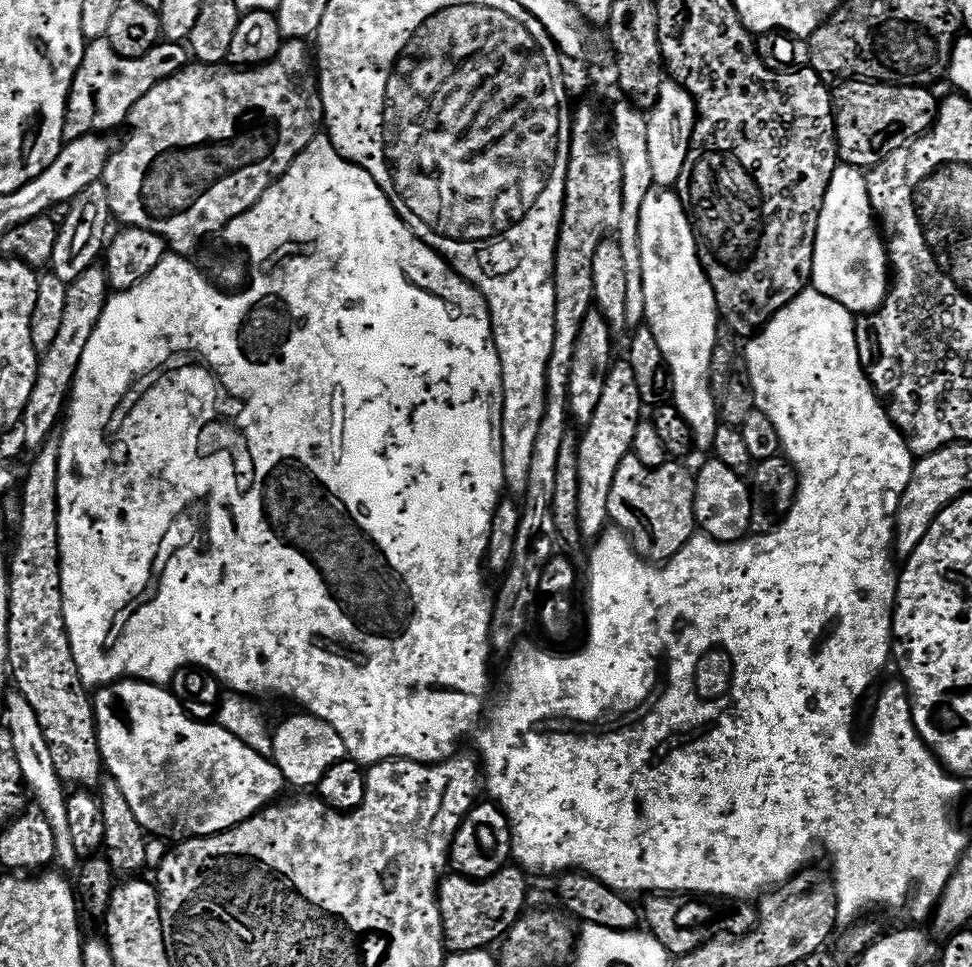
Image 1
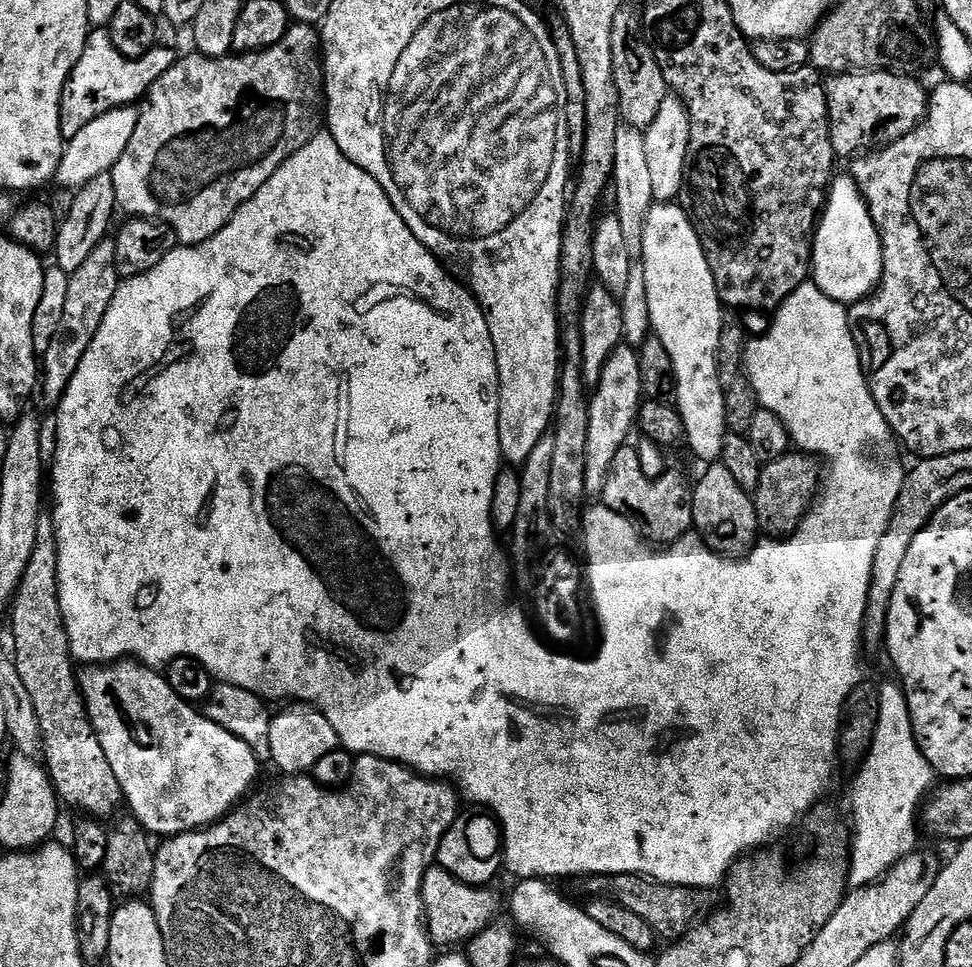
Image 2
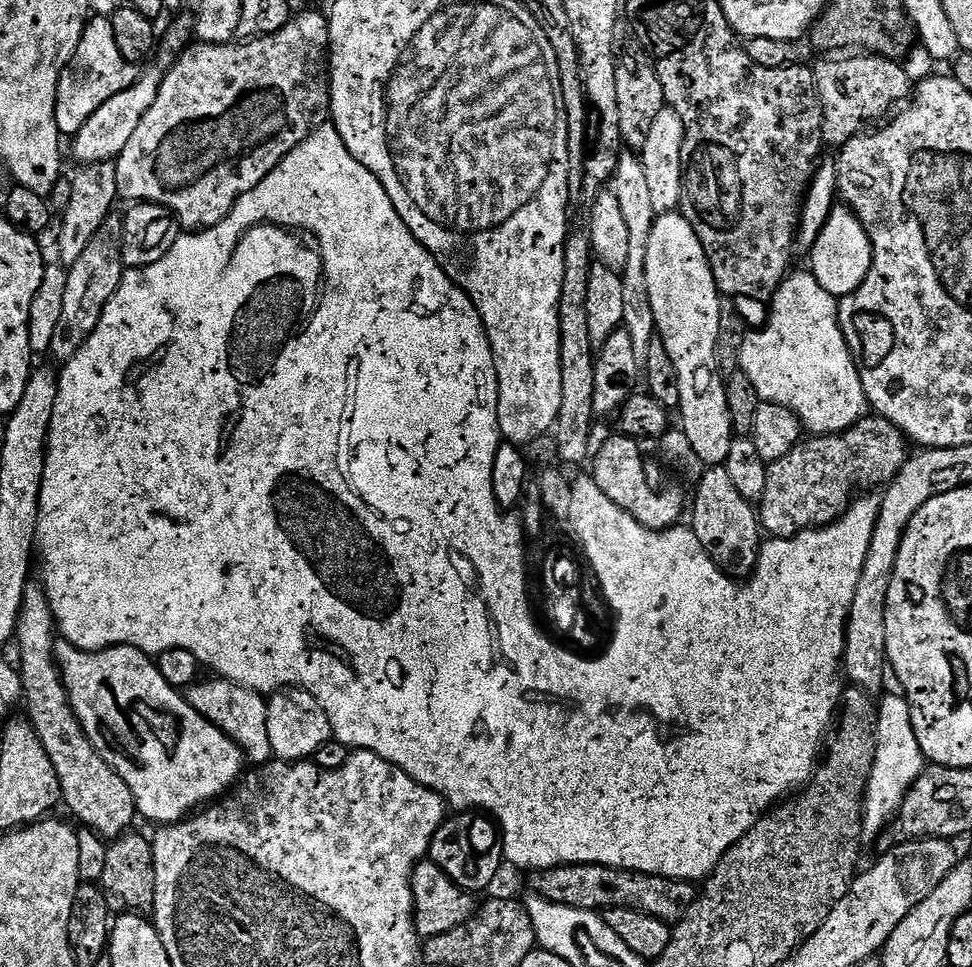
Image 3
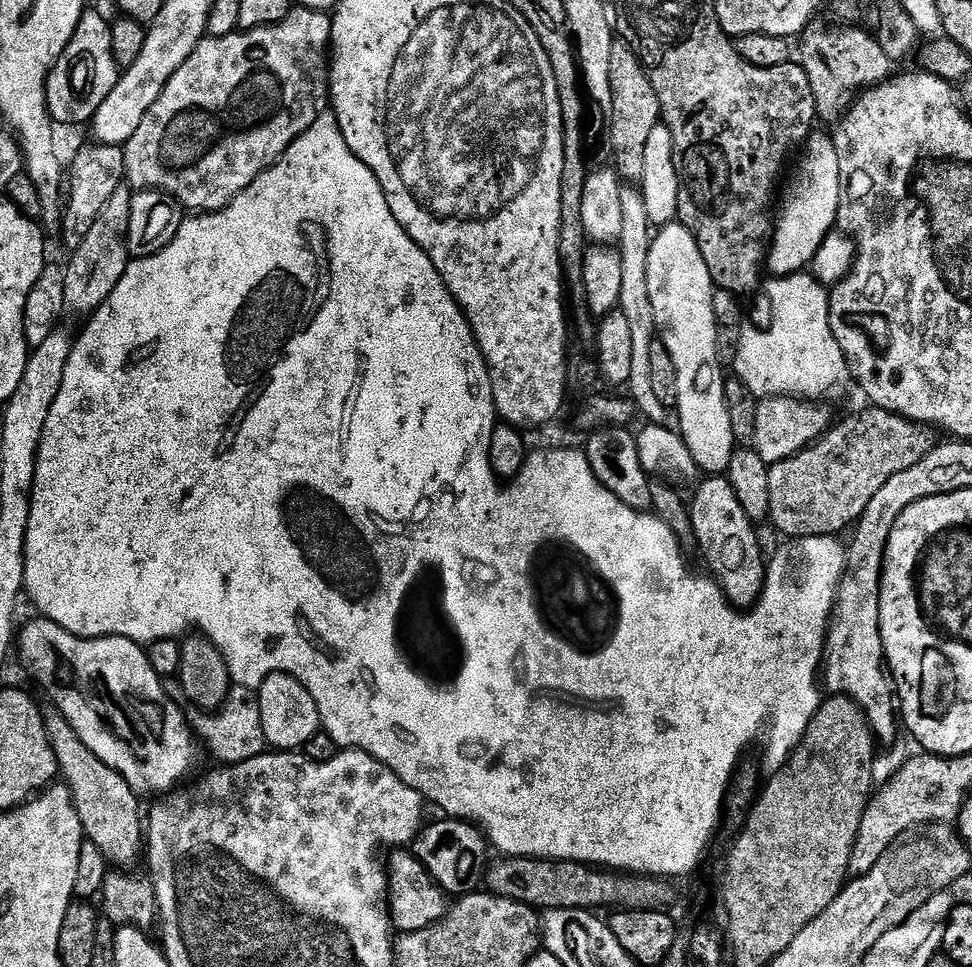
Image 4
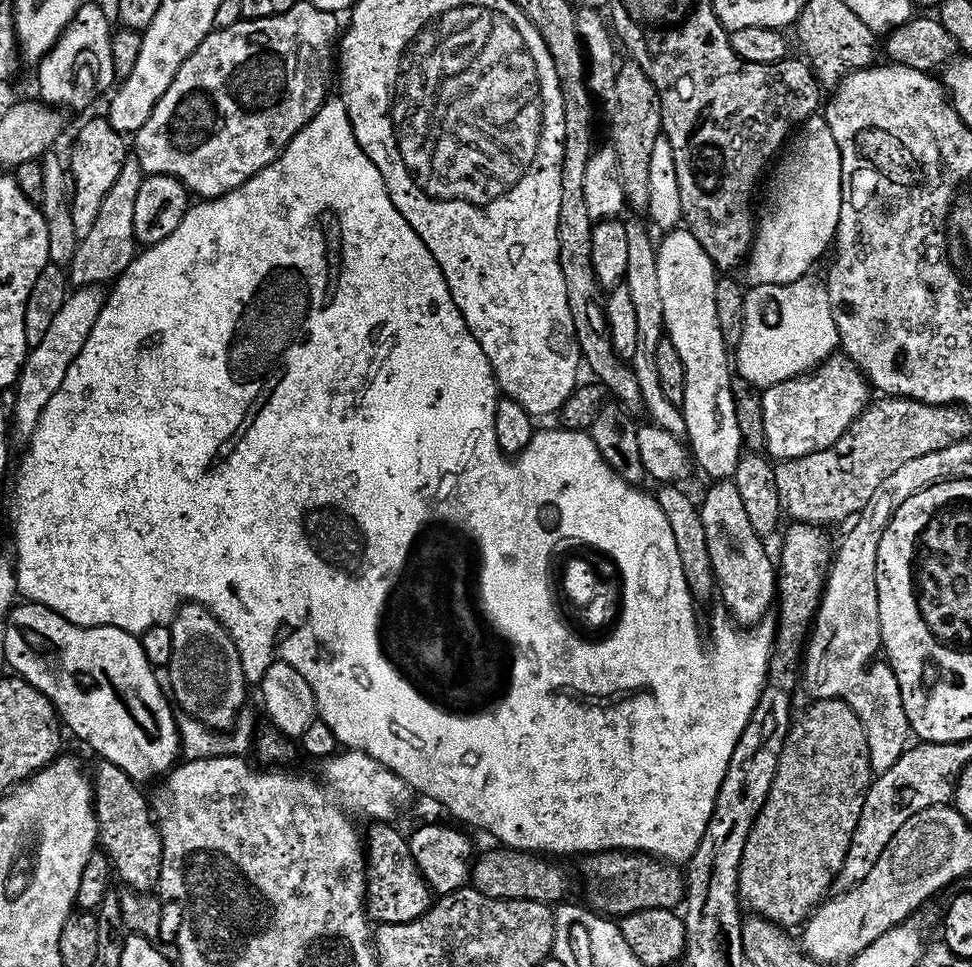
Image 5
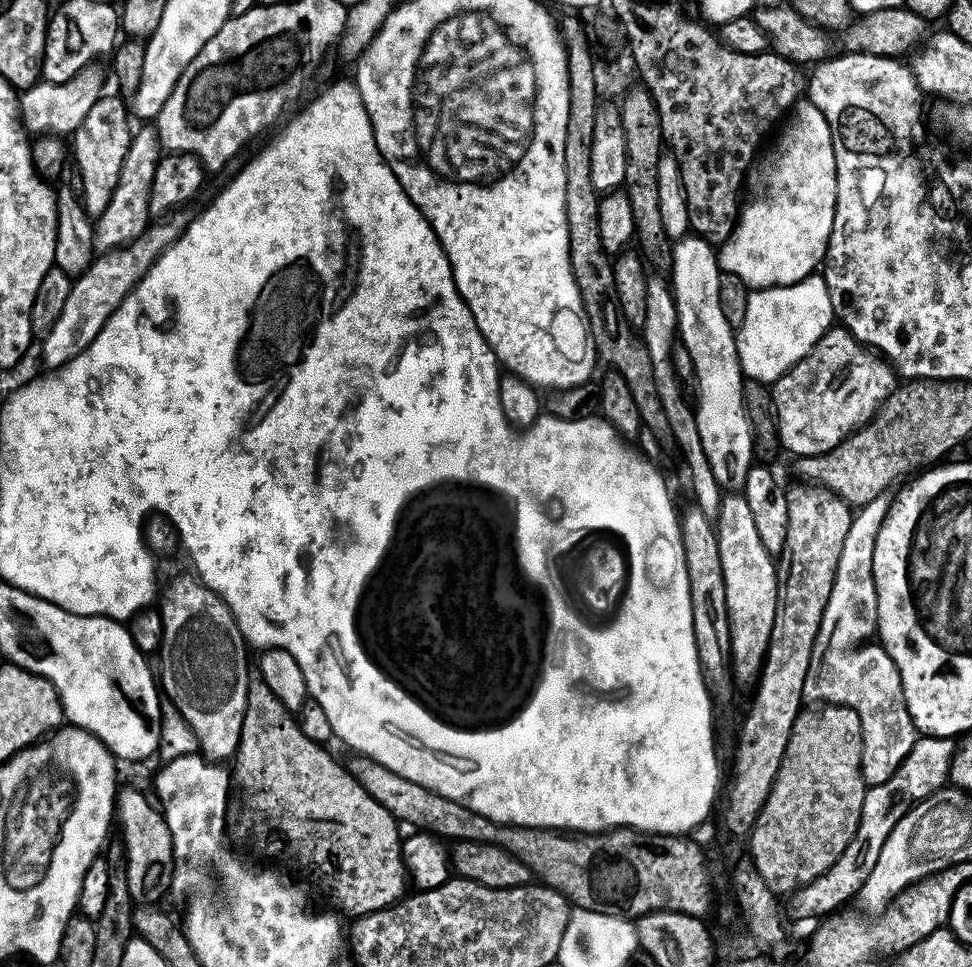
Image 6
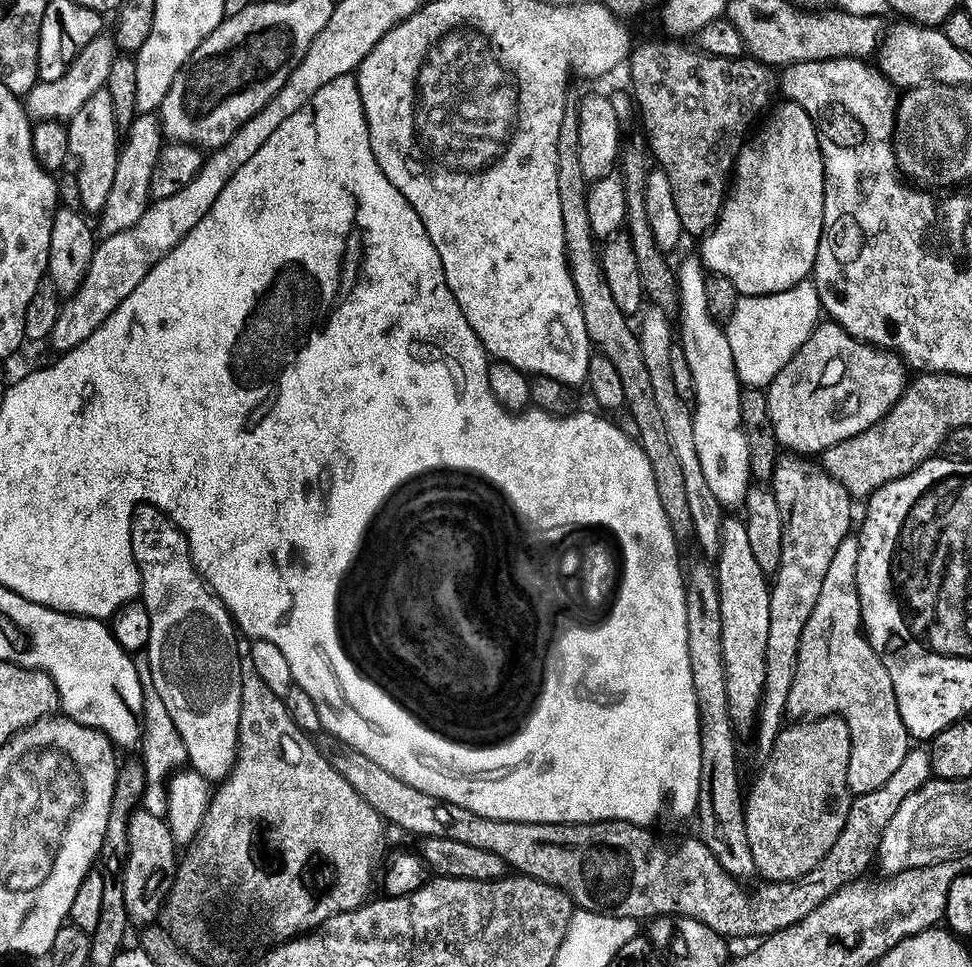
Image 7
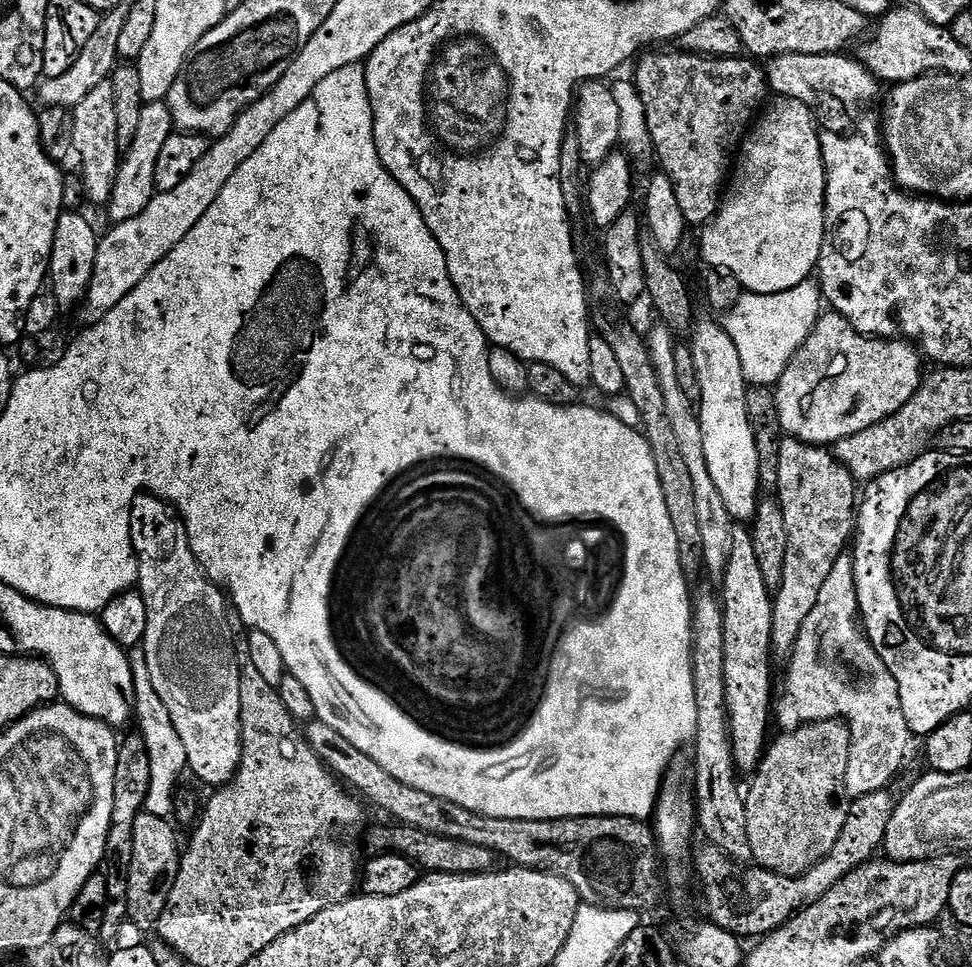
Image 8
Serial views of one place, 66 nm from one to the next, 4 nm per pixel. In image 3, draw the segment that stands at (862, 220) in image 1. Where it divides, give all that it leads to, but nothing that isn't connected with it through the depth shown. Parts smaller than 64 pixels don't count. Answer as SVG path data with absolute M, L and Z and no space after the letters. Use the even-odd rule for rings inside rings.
M836 206L833 207L826 226L822 226L814 246L810 249L810 256L810 271L813 278L822 286L822 290L837 298L849 296L851 292L858 290L858 286L862 286L870 270L872 243L862 222L853 214L852 209L847 206Z

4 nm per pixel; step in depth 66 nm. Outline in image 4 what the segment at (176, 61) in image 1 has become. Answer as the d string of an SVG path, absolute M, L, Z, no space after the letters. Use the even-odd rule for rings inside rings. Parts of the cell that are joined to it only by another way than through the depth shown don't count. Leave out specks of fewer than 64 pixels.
M86 10L82 14L70 46L66 46L62 58L48 76L48 114L57 125L84 124L87 120L89 123L122 75L110 46L112 26L109 17L92 11Z

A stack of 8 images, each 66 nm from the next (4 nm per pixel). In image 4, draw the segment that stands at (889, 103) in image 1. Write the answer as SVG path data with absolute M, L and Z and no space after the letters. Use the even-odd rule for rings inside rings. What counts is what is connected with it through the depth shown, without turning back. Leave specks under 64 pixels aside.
M832 26L820 28L820 32L816 32L816 28L806 28L802 36L804 45L798 48L799 63L814 90L816 115L831 126L839 125L861 92L885 83L894 72L894 61L886 54L879 39L873 33L871 36L860 28L852 27L856 26L841 27L844 28L841 32L835 32Z

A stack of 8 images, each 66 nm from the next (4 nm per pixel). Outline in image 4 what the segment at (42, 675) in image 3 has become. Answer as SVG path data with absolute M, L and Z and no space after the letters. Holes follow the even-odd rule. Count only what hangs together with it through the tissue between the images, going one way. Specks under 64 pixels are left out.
M59 714L49 715L46 719L46 730L48 731L48 737L52 740L52 749L60 767L59 775L62 780L64 776L63 783L72 791L72 803L78 810L78 816L82 818L85 837L91 844L98 846L98 850L102 850L102 854L113 865L135 865L132 863L139 856L141 859L146 848L146 820L143 815L140 817L141 797L126 782L126 778L122 778L122 774L118 774L110 766L106 766L85 746L82 738L78 738L78 734L72 729L70 722L64 716Z

